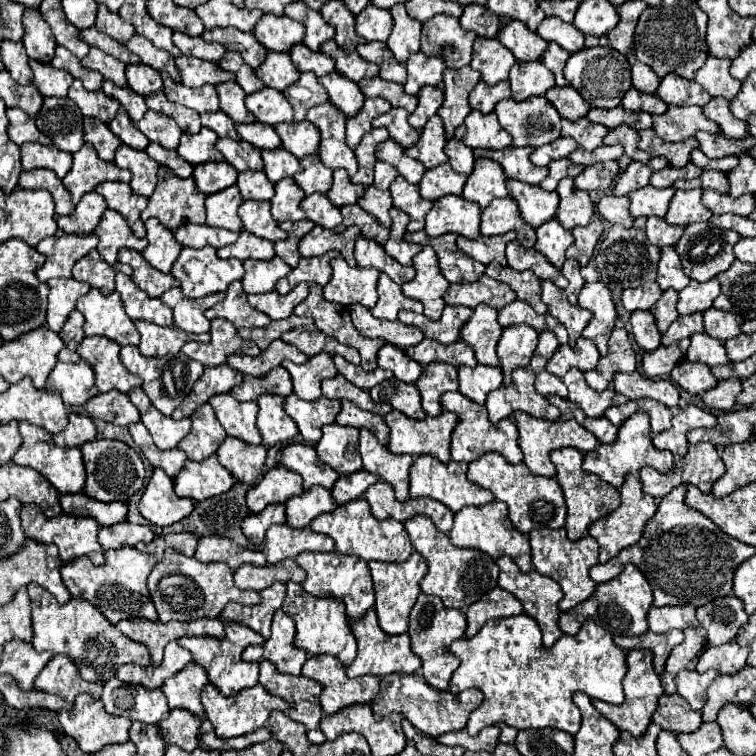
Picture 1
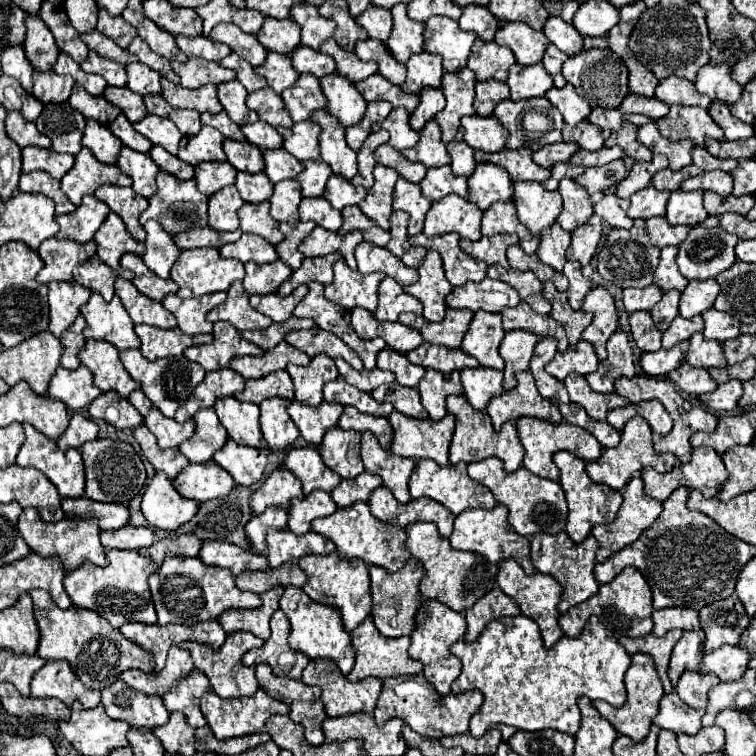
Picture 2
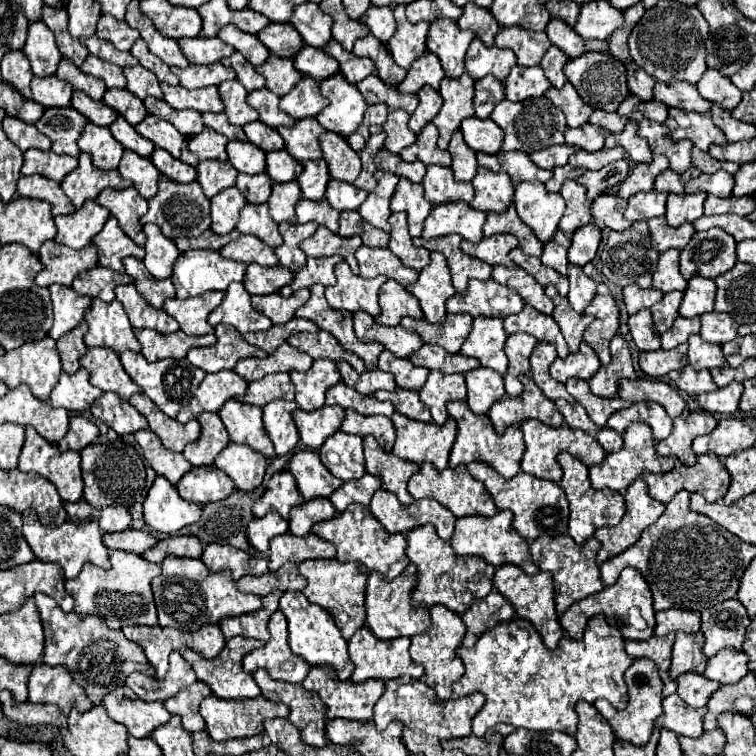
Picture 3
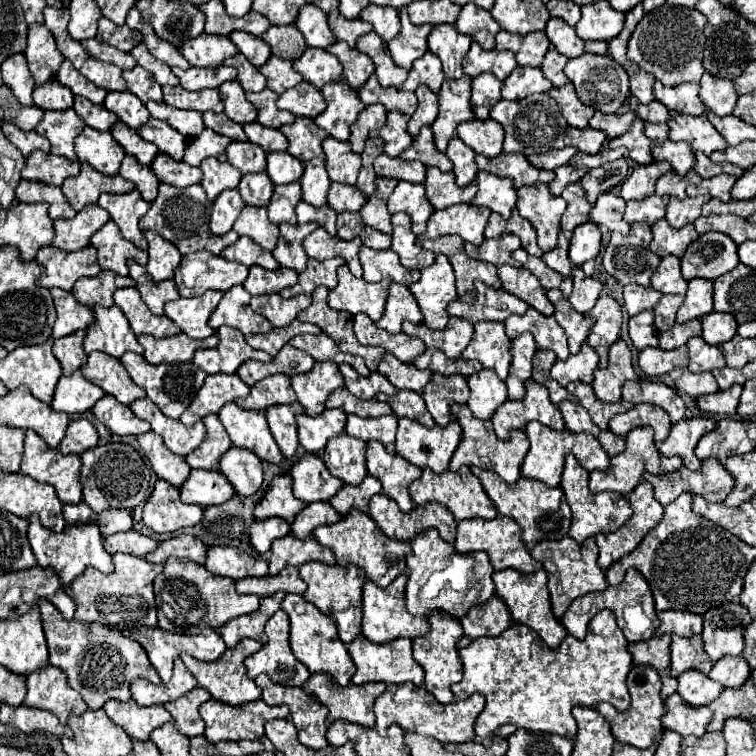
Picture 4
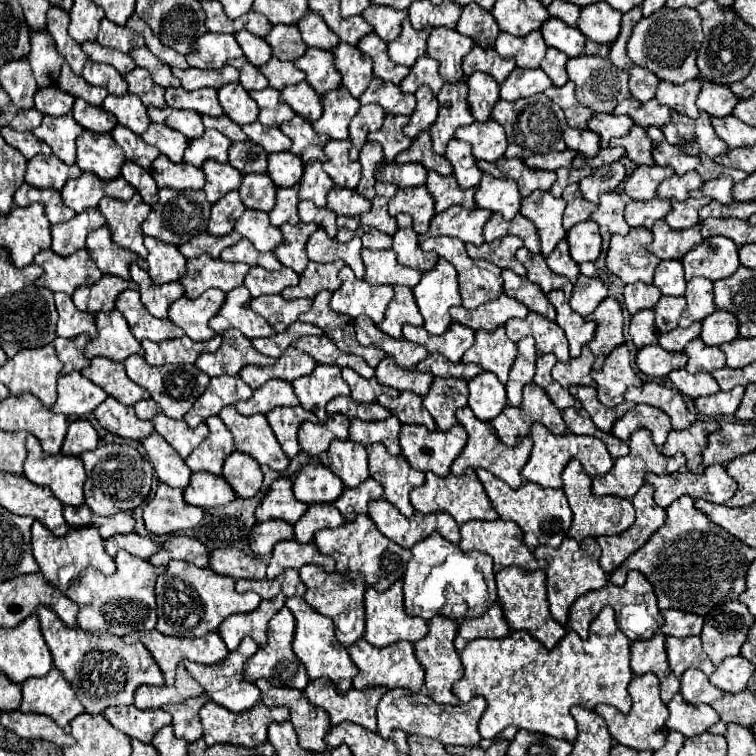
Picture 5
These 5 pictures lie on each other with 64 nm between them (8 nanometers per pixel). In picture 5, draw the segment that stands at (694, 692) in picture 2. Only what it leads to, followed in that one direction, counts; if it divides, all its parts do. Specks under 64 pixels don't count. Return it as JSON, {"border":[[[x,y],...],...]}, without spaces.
{"border":[[[690,668],[680,678],[680,694],[688,704],[712,704],[722,698],[722,692],[710,684],[708,676],[698,668]]]}

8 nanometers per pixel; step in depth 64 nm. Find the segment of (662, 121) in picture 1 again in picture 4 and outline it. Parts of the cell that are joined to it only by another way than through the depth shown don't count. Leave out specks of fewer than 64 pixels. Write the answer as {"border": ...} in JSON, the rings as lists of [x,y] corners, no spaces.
{"border":[[[672,112],[668,128],[670,128],[668,130],[670,140],[684,140],[692,146],[694,152],[702,150],[706,156],[710,156],[716,150],[728,148],[726,140],[716,132],[706,114],[686,116],[680,112]]]}

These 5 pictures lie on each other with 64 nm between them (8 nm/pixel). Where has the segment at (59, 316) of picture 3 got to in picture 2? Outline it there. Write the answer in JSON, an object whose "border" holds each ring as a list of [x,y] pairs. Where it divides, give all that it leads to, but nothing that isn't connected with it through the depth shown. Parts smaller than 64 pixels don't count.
{"border":[[[52,282],[50,288],[50,328],[48,332],[56,338],[74,324],[80,308],[88,302],[88,288],[80,288],[74,282]]]}

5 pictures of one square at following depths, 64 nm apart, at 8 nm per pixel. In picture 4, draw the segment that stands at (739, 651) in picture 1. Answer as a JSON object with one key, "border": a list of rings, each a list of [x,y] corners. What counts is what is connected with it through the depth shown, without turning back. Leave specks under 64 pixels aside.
{"border":[[[724,656],[722,660],[714,662],[708,676],[724,688],[740,688],[750,678],[750,666],[742,656]]]}

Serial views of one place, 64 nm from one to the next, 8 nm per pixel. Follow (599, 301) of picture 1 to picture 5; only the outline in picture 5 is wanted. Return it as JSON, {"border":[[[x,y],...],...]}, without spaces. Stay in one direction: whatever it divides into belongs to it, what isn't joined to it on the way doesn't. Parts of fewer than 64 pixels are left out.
{"border":[[[606,298],[596,308],[596,312],[592,312],[592,320],[598,324],[596,336],[594,336],[592,344],[590,344],[590,350],[596,356],[594,370],[602,370],[602,364],[604,364],[606,356],[614,348],[618,348],[618,346],[624,344],[622,306],[614,298]]]}

